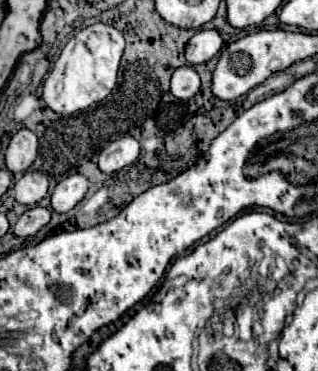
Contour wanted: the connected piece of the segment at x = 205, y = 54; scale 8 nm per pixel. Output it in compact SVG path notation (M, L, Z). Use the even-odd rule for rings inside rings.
M202 29L188 41L188 45L186 45L186 59L192 65L206 63L214 55L218 55L222 45L224 45L224 41L222 41L222 37L220 37L220 33L216 29Z

